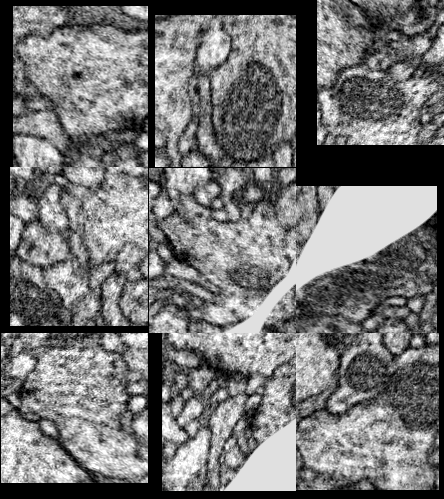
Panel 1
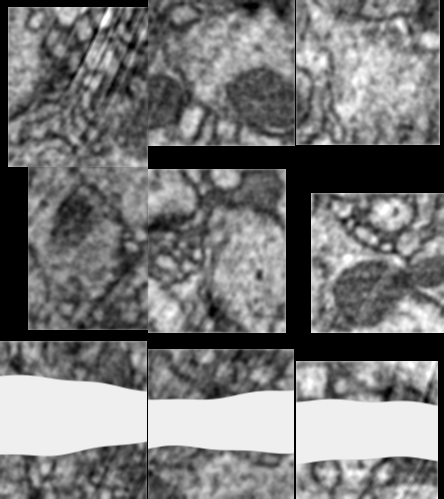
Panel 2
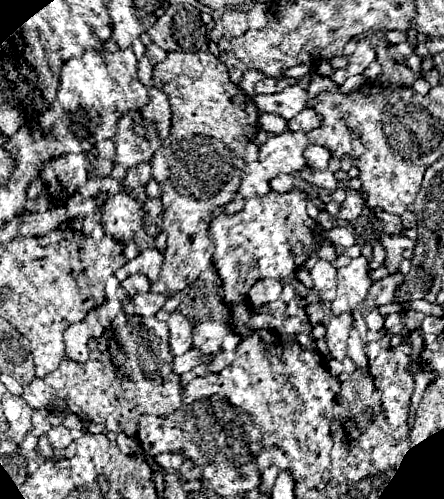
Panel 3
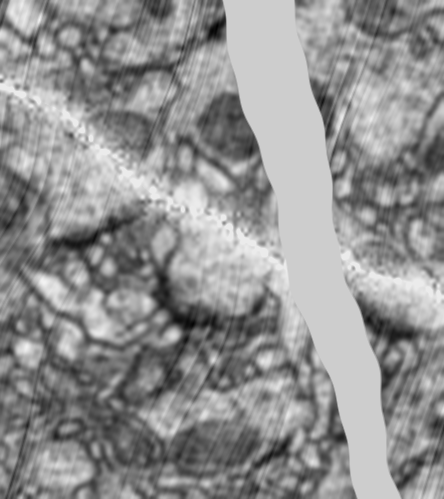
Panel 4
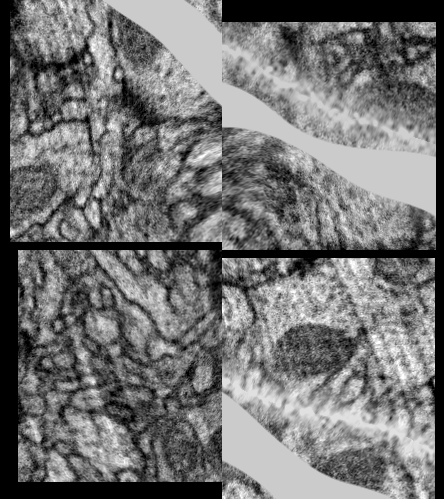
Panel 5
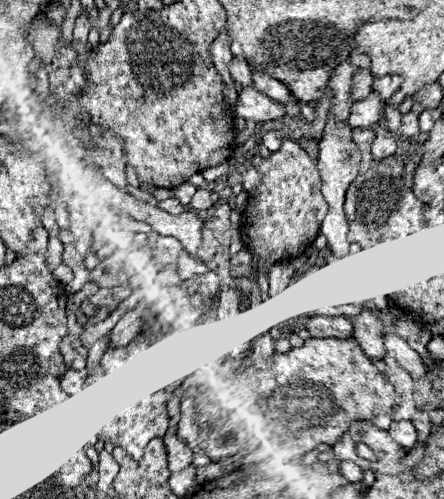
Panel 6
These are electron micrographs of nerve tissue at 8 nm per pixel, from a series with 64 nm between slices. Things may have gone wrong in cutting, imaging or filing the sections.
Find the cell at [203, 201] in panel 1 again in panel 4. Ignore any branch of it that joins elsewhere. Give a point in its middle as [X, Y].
[267, 359]

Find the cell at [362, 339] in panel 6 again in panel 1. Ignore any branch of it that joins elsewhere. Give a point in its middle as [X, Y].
[163, 208]

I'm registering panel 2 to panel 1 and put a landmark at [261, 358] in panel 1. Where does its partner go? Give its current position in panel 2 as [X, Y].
[139, 204]

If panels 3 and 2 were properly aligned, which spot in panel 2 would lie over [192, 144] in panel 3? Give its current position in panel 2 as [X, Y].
[390, 297]

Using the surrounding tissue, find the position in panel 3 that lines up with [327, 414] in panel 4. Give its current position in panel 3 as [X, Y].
[307, 81]

